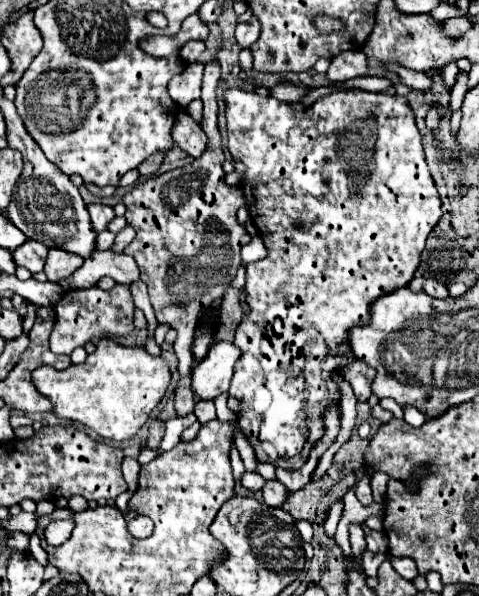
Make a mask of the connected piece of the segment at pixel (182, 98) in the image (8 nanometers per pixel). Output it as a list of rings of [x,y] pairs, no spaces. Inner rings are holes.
[[[192,62],[192,64],[186,64],[186,68],[184,68],[182,74],[178,74],[176,78],[170,80],[168,92],[170,92],[172,100],[178,106],[184,106],[186,108],[192,100],[200,98],[202,70],[204,70],[204,64],[202,62]]]

